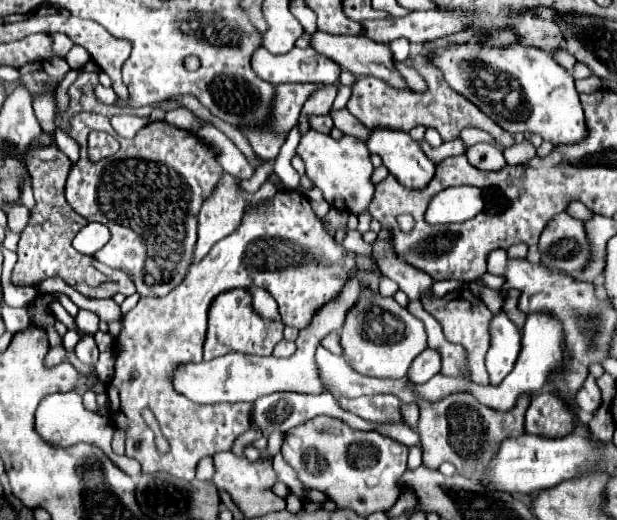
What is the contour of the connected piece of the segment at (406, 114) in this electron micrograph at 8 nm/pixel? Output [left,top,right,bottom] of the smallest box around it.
[348,54,514,148]

